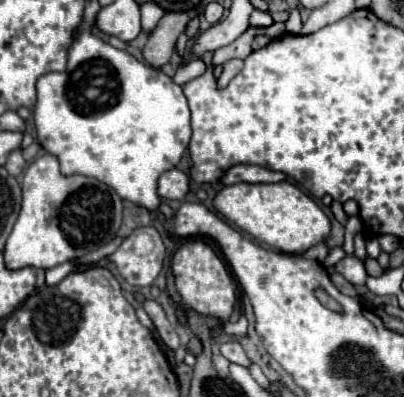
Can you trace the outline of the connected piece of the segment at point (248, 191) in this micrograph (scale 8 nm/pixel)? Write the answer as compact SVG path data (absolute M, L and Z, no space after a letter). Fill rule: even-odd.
M288 181L224 185L222 191L218 191L218 195L214 197L214 209L260 243L268 243L276 251L292 255L308 251L330 235L330 219L324 215L324 211L304 191Z

